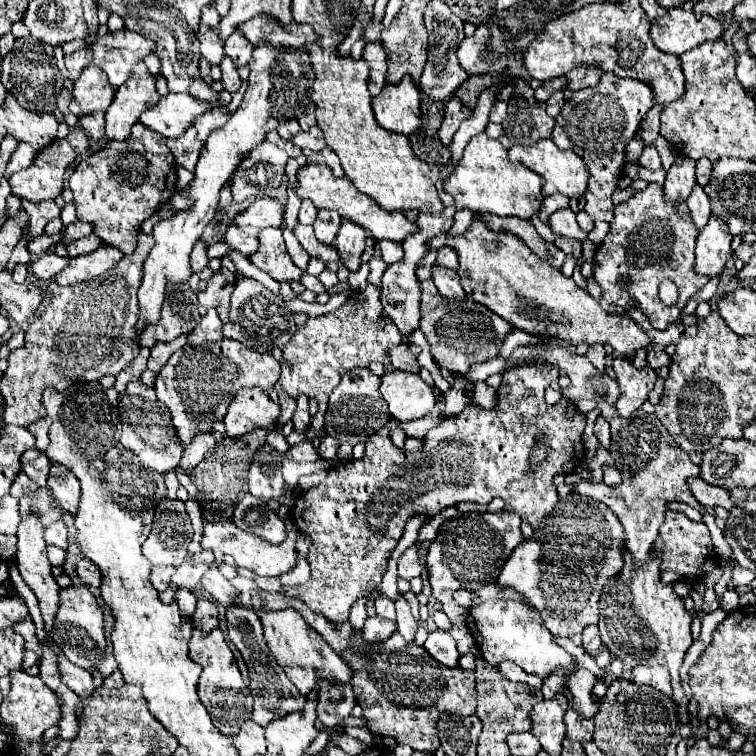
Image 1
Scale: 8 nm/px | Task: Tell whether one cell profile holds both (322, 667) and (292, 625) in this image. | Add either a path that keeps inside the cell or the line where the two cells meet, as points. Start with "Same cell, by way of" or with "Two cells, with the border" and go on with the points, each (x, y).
Same cell, by way of (297, 651)

